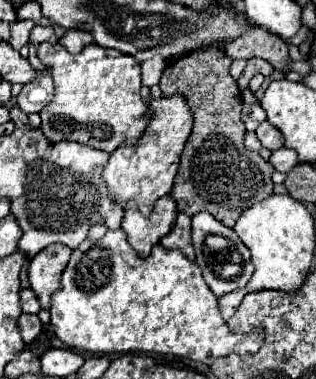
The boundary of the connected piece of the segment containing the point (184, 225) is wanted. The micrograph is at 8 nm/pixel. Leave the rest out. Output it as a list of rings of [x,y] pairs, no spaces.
[[[179,213],[175,227],[161,239],[161,245],[165,249],[179,249],[185,253],[185,257],[195,259],[193,245],[191,245],[191,217],[185,213]]]

